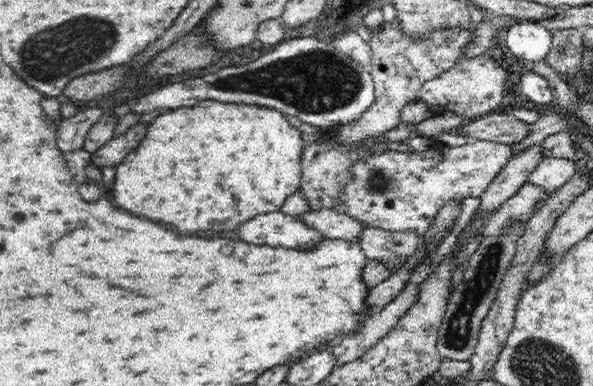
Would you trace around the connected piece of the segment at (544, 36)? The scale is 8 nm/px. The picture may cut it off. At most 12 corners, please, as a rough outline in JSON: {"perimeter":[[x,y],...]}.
{"perimeter":[[529,19],[507,28],[506,46],[524,61],[546,60],[553,32]]}

